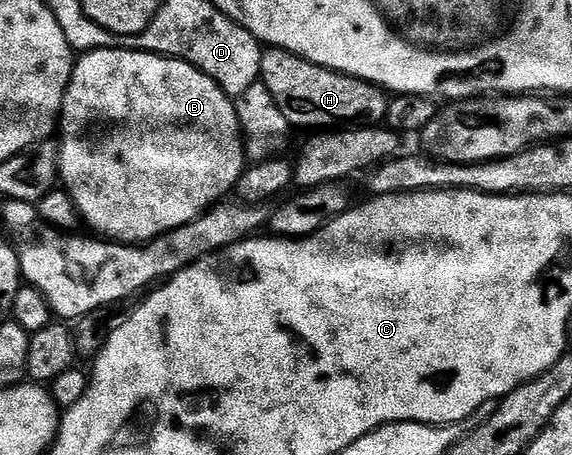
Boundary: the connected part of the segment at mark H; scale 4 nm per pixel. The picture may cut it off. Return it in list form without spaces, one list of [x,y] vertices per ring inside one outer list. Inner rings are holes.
[[[269,48],[261,56],[261,83],[275,96],[275,104],[287,116],[290,127],[317,126],[313,128],[356,128],[376,126],[385,122],[389,107],[386,91],[373,82],[340,74],[311,64],[305,58],[286,50]]]

